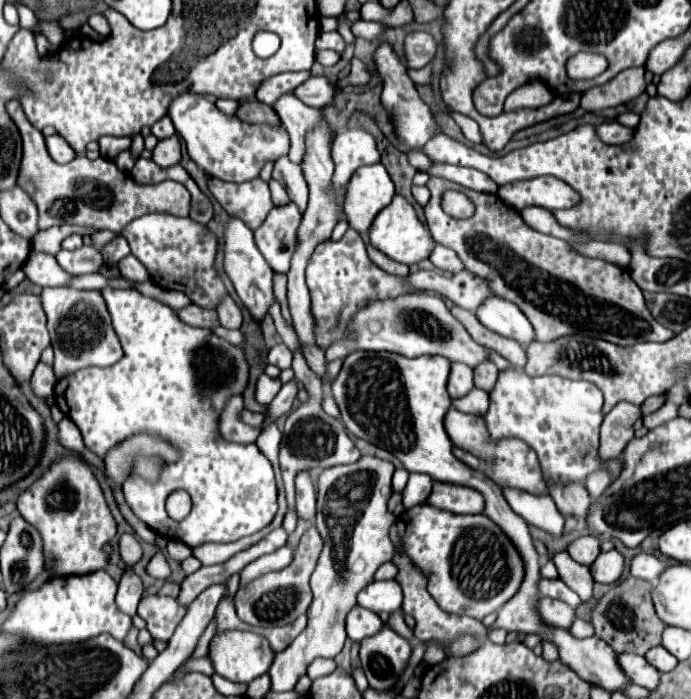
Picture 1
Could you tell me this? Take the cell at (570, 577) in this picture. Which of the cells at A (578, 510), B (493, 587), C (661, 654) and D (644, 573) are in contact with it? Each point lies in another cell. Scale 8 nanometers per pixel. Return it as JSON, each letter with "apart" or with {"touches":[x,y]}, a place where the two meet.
{"A":"apart","B":"apart","C":"apart","D":"apart"}

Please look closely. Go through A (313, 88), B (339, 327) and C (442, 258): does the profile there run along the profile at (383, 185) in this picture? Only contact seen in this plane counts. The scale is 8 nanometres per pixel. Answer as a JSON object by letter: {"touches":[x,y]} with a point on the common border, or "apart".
{"A":"apart","B":{"touches":[355,229]},"C":"apart"}

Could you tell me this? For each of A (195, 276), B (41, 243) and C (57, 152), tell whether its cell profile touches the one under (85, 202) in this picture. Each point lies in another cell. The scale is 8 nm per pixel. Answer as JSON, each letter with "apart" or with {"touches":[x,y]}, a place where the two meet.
{"A":{"touches":[153,213]},"B":{"touches":[70,224]},"C":{"touches":[51,156]}}

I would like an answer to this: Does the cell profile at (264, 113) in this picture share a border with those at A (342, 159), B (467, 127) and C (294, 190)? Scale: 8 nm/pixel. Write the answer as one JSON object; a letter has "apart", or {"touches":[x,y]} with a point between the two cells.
{"A":"apart","B":"apart","C":"apart"}

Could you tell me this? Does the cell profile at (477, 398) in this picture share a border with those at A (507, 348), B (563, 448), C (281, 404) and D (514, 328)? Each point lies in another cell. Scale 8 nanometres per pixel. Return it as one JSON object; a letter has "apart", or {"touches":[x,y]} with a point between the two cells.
{"A":"apart","B":{"touches":[489,404]},"C":"apart","D":"apart"}

